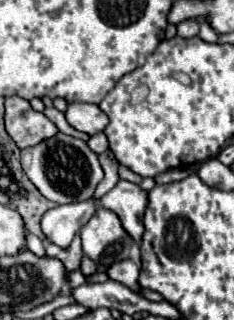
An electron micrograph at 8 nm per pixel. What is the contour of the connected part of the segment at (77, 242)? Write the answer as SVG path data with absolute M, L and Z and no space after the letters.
M77 233L74 236L74 240L72 240L72 244L70 244L68 248L60 248L60 246L48 242L48 244L46 244L46 254L52 256L52 258L58 258L58 260L64 264L66 276L72 274L74 270L80 270L80 264L82 264L80 260L82 260L82 256L84 256L80 234Z

